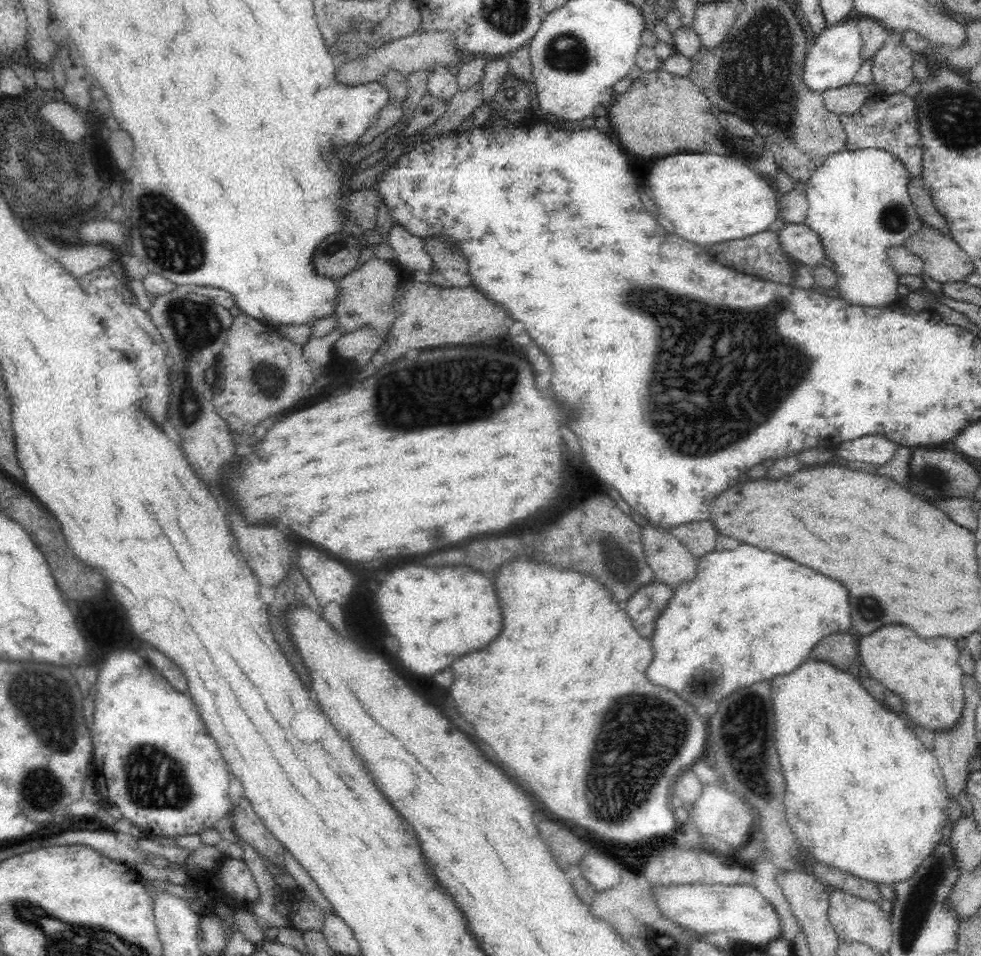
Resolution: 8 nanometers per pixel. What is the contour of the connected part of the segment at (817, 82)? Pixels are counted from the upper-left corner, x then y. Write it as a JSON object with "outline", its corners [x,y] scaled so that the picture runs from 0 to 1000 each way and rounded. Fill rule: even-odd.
{"outline":[[[859,25],[850,29],[841,29],[829,47],[827,54],[822,56],[822,69],[820,69],[819,82],[826,94],[836,95],[857,92],[871,87],[875,73],[881,67],[879,60],[879,37],[871,25]]]}

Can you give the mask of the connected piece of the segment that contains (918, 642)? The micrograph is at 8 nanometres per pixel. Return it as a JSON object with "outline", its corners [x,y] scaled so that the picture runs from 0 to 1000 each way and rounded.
{"outline":[[[901,655],[877,669],[876,687],[891,711],[919,728],[926,749],[936,759],[950,765],[965,763],[979,751],[981,701],[970,667],[940,669],[926,655]]]}

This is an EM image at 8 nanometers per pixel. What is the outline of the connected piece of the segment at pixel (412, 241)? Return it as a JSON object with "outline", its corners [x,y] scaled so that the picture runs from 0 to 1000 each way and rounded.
{"outline":[[[402,232],[400,238],[396,240],[393,252],[402,260],[403,270],[415,281],[428,281],[433,285],[442,282],[429,249],[419,245],[414,237]]]}

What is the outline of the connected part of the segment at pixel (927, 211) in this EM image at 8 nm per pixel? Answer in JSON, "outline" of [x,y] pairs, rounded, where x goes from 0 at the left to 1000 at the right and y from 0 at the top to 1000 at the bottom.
{"outline":[[[930,186],[926,195],[926,200],[928,200],[928,207],[940,232],[946,237],[956,242],[958,245],[969,248],[966,231],[964,231],[960,223],[954,219],[954,214],[952,214],[952,210],[950,210],[946,199],[937,195],[934,186]]]}

